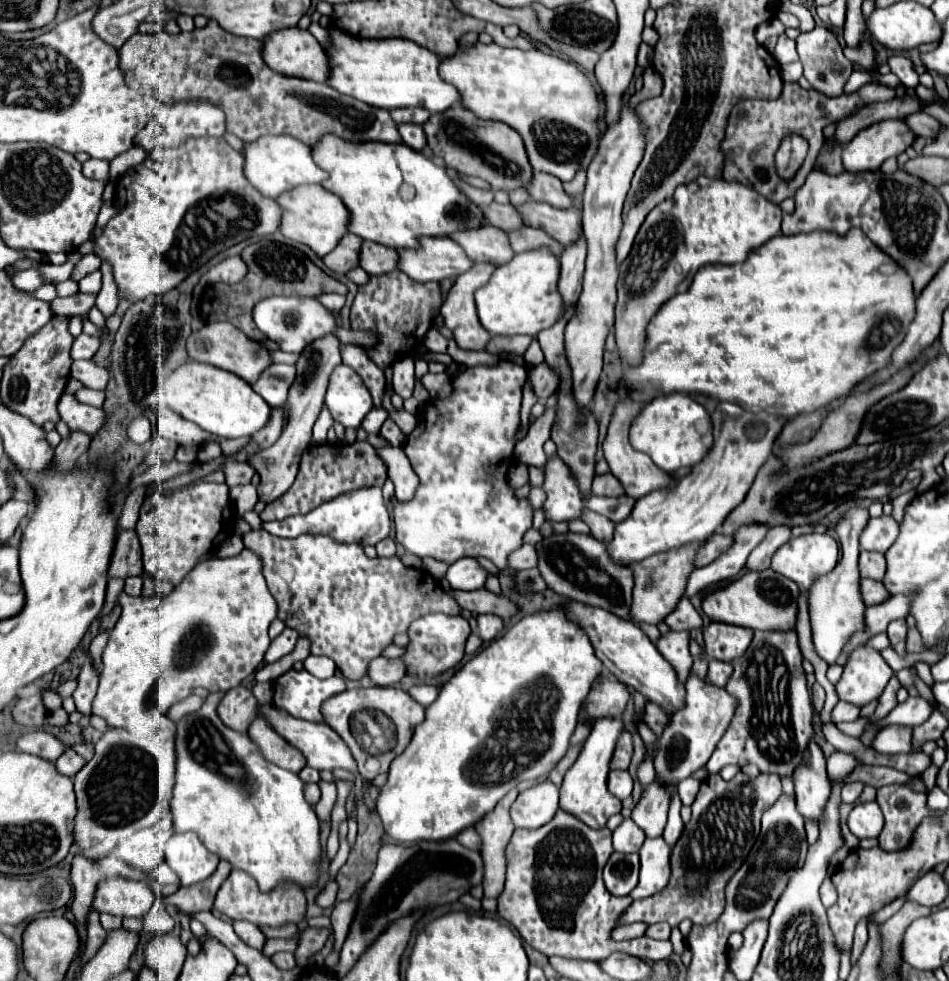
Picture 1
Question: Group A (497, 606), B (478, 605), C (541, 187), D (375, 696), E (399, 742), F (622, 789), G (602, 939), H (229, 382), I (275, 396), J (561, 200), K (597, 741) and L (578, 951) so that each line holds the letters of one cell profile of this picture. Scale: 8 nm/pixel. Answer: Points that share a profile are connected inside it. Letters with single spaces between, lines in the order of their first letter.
A B
C J
D E
F
G L
H
I
K

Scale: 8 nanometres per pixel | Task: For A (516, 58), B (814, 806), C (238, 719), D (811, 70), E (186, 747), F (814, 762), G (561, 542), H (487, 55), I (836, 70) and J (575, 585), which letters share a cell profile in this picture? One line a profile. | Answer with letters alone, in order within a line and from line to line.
A H
B F
C
D I
E
G J

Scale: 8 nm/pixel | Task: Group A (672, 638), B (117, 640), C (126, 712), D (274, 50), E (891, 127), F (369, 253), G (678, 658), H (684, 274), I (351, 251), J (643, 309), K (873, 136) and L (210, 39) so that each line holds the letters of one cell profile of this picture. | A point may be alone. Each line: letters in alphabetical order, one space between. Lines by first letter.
A G
B C
D
E K
F
H J
I
L

